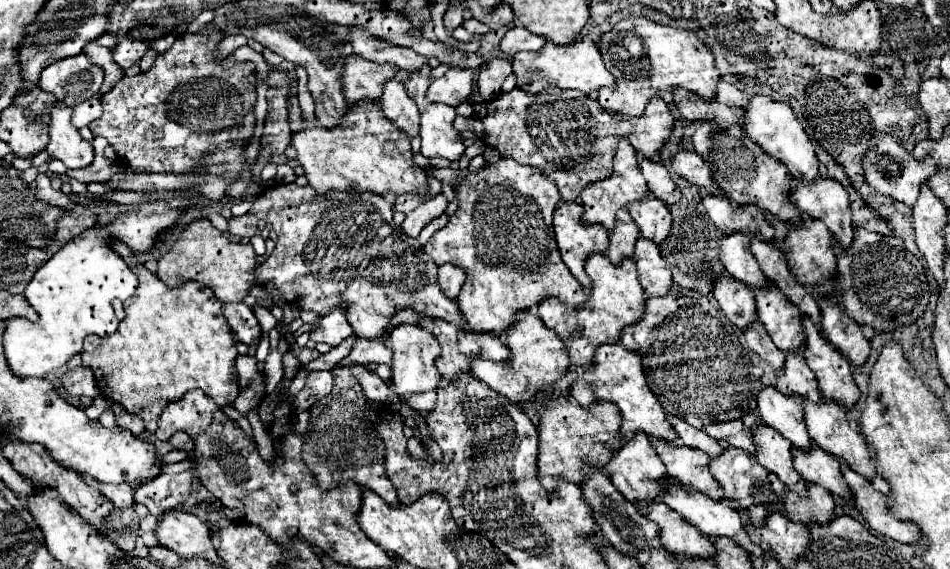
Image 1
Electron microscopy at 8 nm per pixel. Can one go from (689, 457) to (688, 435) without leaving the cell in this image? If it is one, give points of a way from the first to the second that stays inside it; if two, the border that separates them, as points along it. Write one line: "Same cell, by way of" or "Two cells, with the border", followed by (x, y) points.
Two cells, with the border (678, 443), (683, 446), (698, 448), (699, 450), (702, 450), (703, 452), (709, 454), (710, 457)

